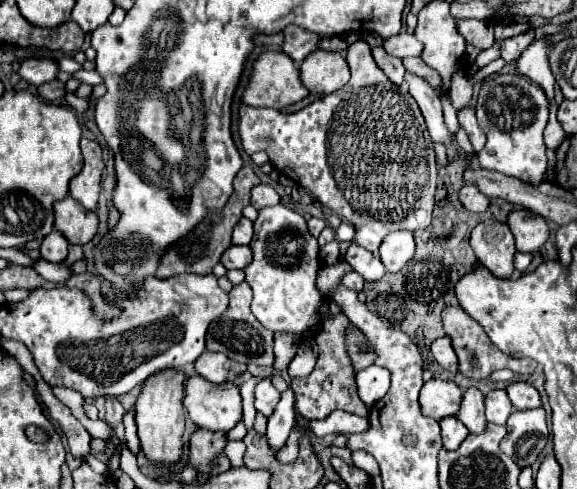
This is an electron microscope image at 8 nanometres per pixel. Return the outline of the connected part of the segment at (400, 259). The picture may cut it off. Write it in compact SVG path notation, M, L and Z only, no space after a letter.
M394 231L386 235L380 245L380 259L386 271L400 271L414 257L414 237L412 231Z

